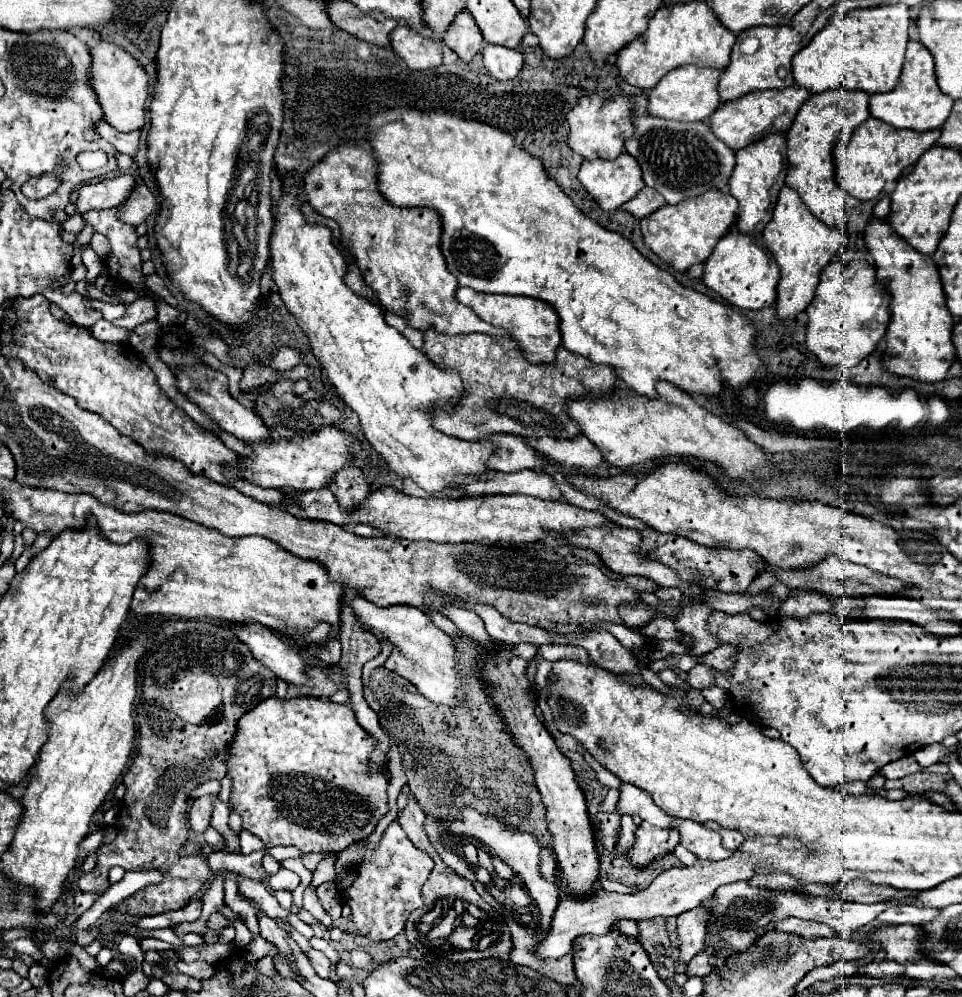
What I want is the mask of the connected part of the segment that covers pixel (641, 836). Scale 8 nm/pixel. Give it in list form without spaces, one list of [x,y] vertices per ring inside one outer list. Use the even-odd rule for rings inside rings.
[[[642,822],[634,834],[636,842],[628,850],[628,856],[638,866],[648,864],[654,856],[672,852],[674,846],[680,842],[680,832],[676,832],[676,828],[656,828],[648,822]]]

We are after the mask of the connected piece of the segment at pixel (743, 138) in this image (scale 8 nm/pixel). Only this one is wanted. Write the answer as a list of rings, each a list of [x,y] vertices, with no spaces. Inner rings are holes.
[[[790,86],[790,88],[784,88],[784,90],[756,90],[752,94],[744,94],[736,100],[728,100],[728,102],[722,102],[716,112],[708,118],[708,126],[710,130],[716,134],[716,138],[720,138],[728,148],[732,150],[740,150],[760,138],[764,138],[768,132],[786,132],[800,106],[808,100],[810,92],[804,90],[804,88],[798,88],[798,86]]]

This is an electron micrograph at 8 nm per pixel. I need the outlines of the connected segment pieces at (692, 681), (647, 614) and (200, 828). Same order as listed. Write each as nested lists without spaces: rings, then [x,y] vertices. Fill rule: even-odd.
[[[696,664],[696,666],[688,672],[688,684],[690,684],[692,688],[704,690],[704,688],[710,688],[714,682],[716,682],[716,678],[714,678],[714,668],[710,668],[710,666],[706,666],[706,664]]]
[[[622,604],[620,606],[620,616],[624,618],[624,622],[630,628],[638,628],[638,626],[646,626],[652,620],[654,610],[650,606],[628,606],[628,604]]]
[[[206,794],[206,796],[192,800],[188,822],[194,832],[204,832],[210,826],[210,816],[212,816],[212,808],[214,808],[216,798],[218,798],[218,794]]]

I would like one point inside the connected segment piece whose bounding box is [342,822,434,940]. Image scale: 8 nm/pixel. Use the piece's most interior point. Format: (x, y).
(390, 877)

